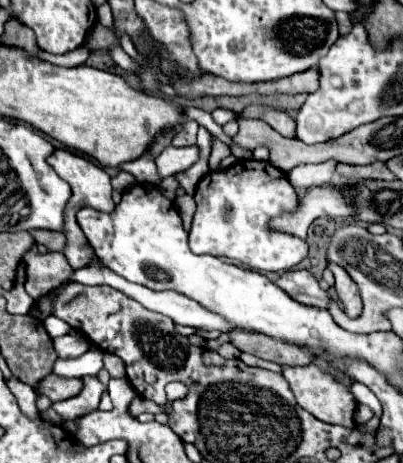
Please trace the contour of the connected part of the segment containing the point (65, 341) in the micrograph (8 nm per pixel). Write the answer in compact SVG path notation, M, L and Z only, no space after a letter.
M59 336L59 338L53 338L53 346L55 346L55 352L59 358L77 358L81 354L87 352L87 346L89 342L87 340L79 340L75 336Z

